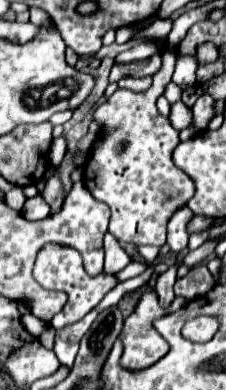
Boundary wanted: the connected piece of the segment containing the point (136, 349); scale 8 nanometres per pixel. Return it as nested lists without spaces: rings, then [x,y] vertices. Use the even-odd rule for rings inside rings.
[[[148,288],[148,290],[144,290],[144,292],[140,294],[140,300],[138,300],[134,312],[124,320],[124,330],[122,330],[124,354],[122,354],[122,360],[120,360],[124,368],[130,368],[130,370],[148,368],[150,364],[158,362],[158,360],[168,352],[168,342],[154,330],[152,322],[154,322],[156,318],[162,318],[162,316],[170,314],[170,312],[176,312],[178,308],[186,306],[186,302],[188,302],[186,298],[176,298],[176,300],[172,302],[172,306],[170,306],[168,310],[164,310],[164,308],[160,308],[160,304],[158,304],[158,296],[156,296],[154,288]]]

